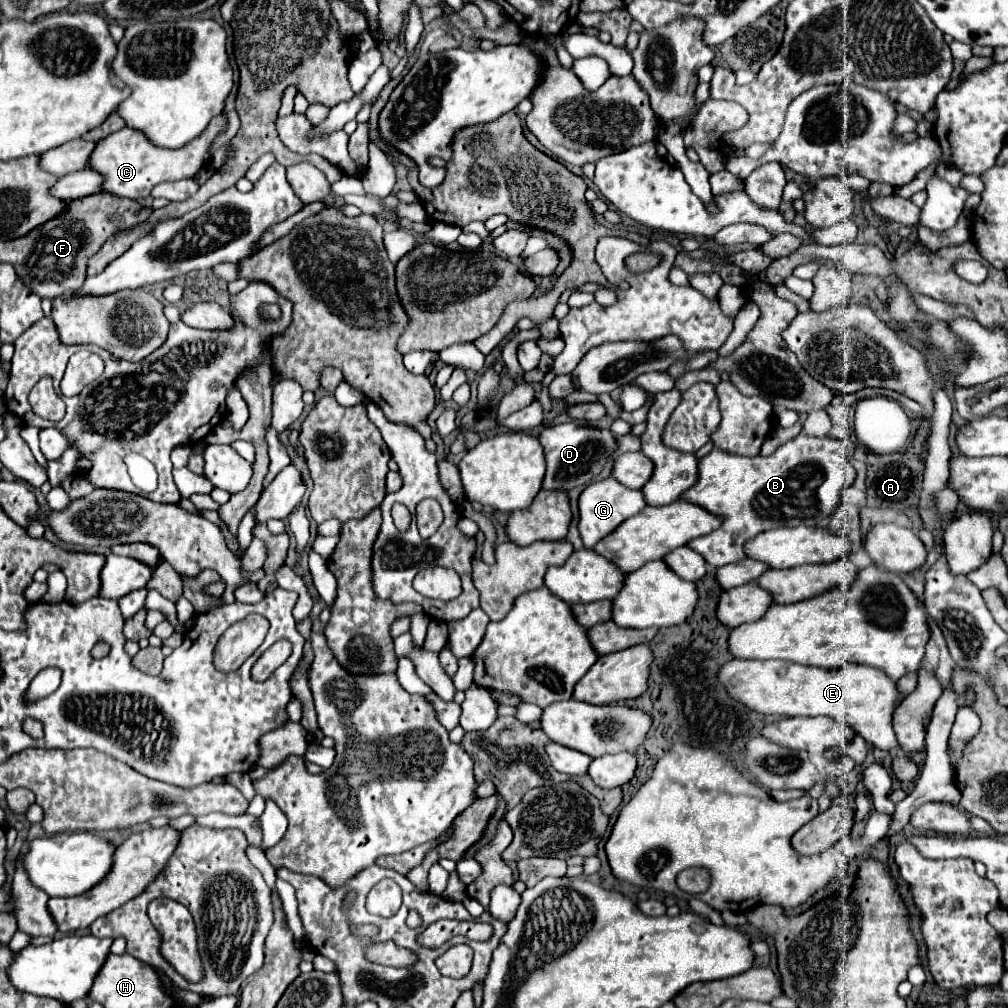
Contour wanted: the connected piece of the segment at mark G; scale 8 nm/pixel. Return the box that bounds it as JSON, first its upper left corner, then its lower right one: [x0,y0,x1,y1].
[579,477,647,549]

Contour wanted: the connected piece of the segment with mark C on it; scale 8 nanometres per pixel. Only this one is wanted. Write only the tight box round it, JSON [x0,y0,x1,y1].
[91,115,227,199]

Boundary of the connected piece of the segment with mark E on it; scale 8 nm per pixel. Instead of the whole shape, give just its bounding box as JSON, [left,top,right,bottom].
[719,659,901,749]

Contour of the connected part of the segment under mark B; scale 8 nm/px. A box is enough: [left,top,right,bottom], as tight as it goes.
[681,435,855,567]

